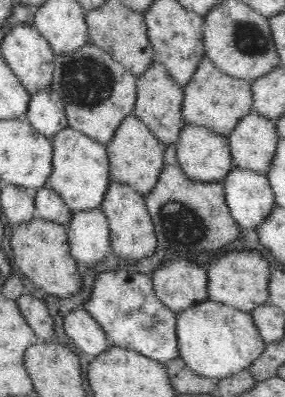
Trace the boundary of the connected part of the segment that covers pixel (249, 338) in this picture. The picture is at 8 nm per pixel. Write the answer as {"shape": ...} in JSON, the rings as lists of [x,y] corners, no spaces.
{"shape":[[[211,299],[197,303],[195,306],[189,306],[187,310],[176,313],[175,334],[176,344],[179,347],[179,358],[186,362],[186,366],[193,373],[218,380],[229,378],[233,374],[248,369],[251,362],[255,362],[255,358],[259,358],[259,354],[265,350],[266,344],[249,312],[243,312],[235,307]]]}

